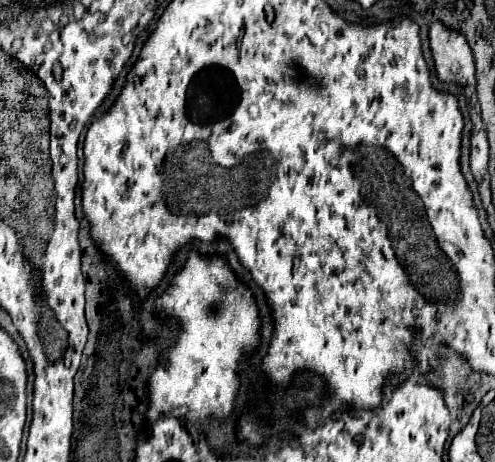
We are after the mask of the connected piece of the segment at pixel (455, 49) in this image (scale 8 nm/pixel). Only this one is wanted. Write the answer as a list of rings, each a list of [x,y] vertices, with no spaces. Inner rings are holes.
[[[436,20],[430,26],[430,46],[440,80],[460,84],[476,82],[474,54],[462,32],[450,30],[442,20]]]

